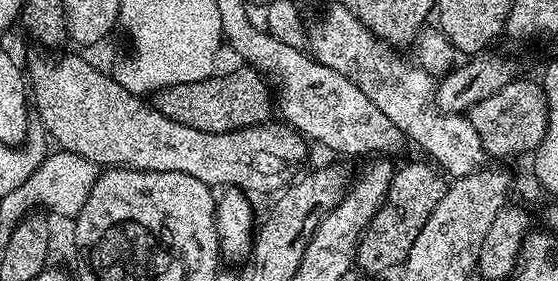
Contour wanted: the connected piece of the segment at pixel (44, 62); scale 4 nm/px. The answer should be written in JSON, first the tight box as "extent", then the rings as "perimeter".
{"extent":[26,53,309,193],"perimeter":[[[52,53],[36,55],[26,63],[26,79],[30,84],[30,103],[34,113],[44,126],[47,138],[62,151],[78,153],[101,168],[132,167],[135,171],[169,171],[186,173],[198,177],[198,181],[209,185],[221,183],[224,189],[239,189],[245,193],[252,191],[272,191],[276,193],[289,182],[292,170],[308,155],[309,144],[295,128],[284,121],[256,121],[237,131],[223,131],[215,135],[202,129],[190,129],[170,117],[166,117],[151,102],[130,93],[111,74],[91,67],[80,55],[64,55],[56,60]]]}

